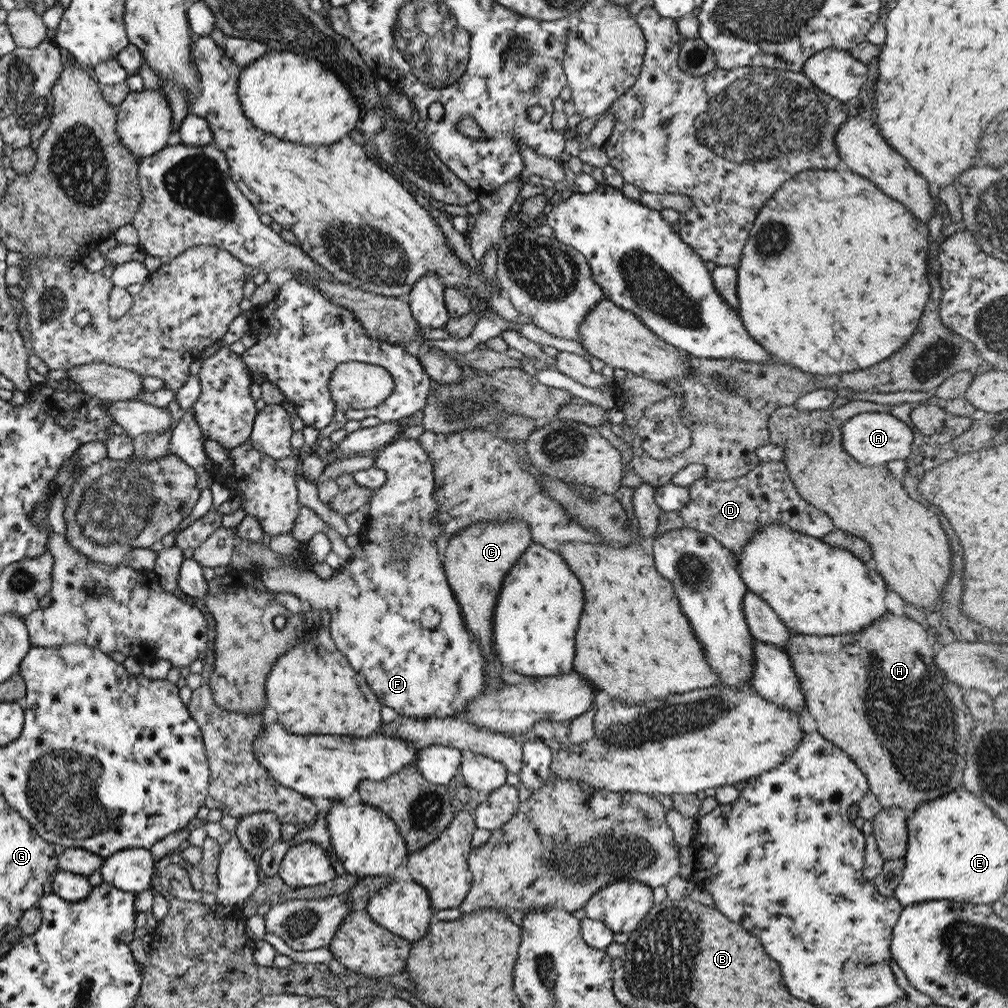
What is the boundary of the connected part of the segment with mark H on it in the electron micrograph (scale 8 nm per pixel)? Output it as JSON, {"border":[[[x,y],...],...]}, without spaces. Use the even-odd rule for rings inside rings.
{"border":[[[886,612],[883,616],[879,616],[875,622],[871,622],[869,626],[865,626],[863,630],[853,632],[853,634],[811,636],[791,631],[787,650],[784,651],[785,655],[789,657],[793,672],[799,680],[803,695],[805,695],[806,710],[809,711],[815,721],[818,734],[821,734],[825,740],[831,742],[853,760],[857,768],[866,776],[868,792],[877,799],[877,802],[880,802],[882,808],[893,806],[903,810],[907,815],[913,813],[920,806],[919,804],[939,798],[939,796],[951,792],[953,788],[957,788],[961,784],[961,774],[963,774],[963,768],[965,768],[965,750],[968,750],[967,744],[970,740],[971,726],[973,725],[971,715],[964,704],[963,690],[954,683],[949,683],[940,674],[939,668],[933,662],[934,652],[938,645],[933,638],[933,634],[929,634],[929,632],[931,631],[926,626],[921,626],[909,617],[894,616]]]}

